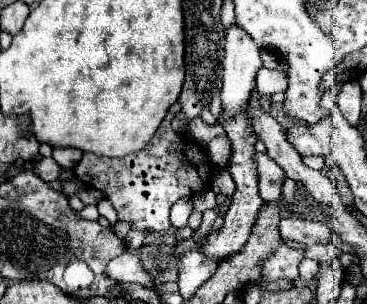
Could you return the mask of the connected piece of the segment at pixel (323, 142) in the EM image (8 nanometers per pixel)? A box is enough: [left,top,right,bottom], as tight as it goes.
[286,118,332,156]

